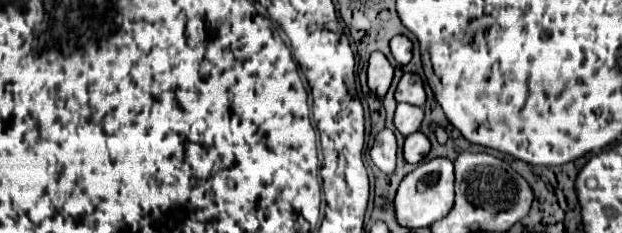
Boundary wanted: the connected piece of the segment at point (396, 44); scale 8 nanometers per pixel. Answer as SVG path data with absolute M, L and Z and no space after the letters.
M398 35L390 41L390 51L392 57L400 63L400 65L408 65L412 59L412 43L406 35Z

